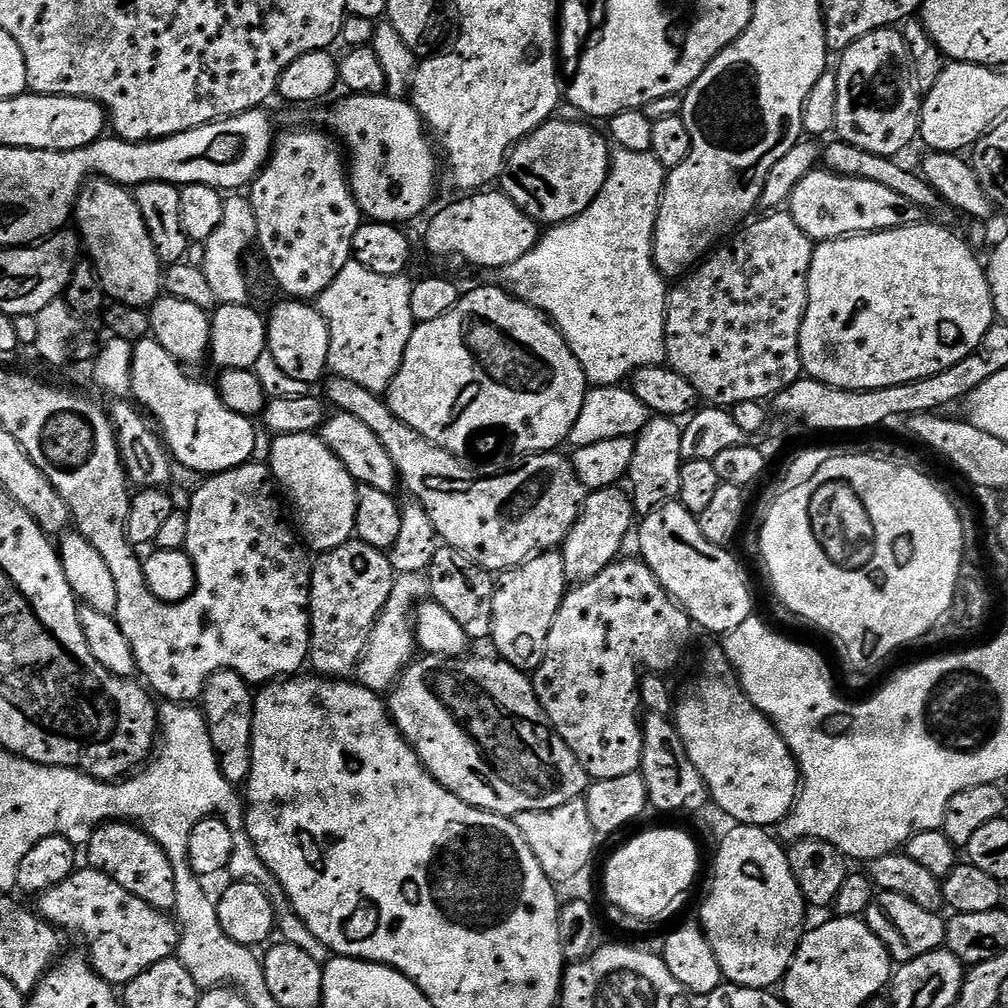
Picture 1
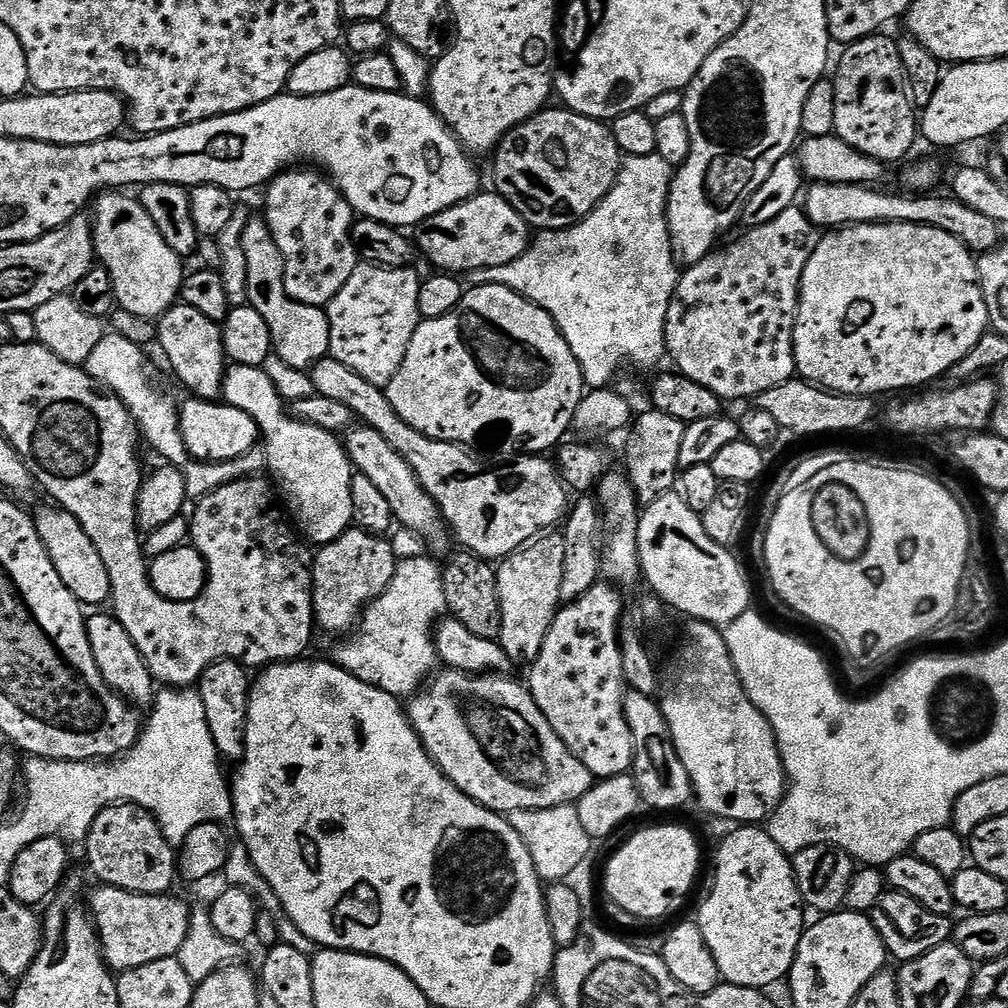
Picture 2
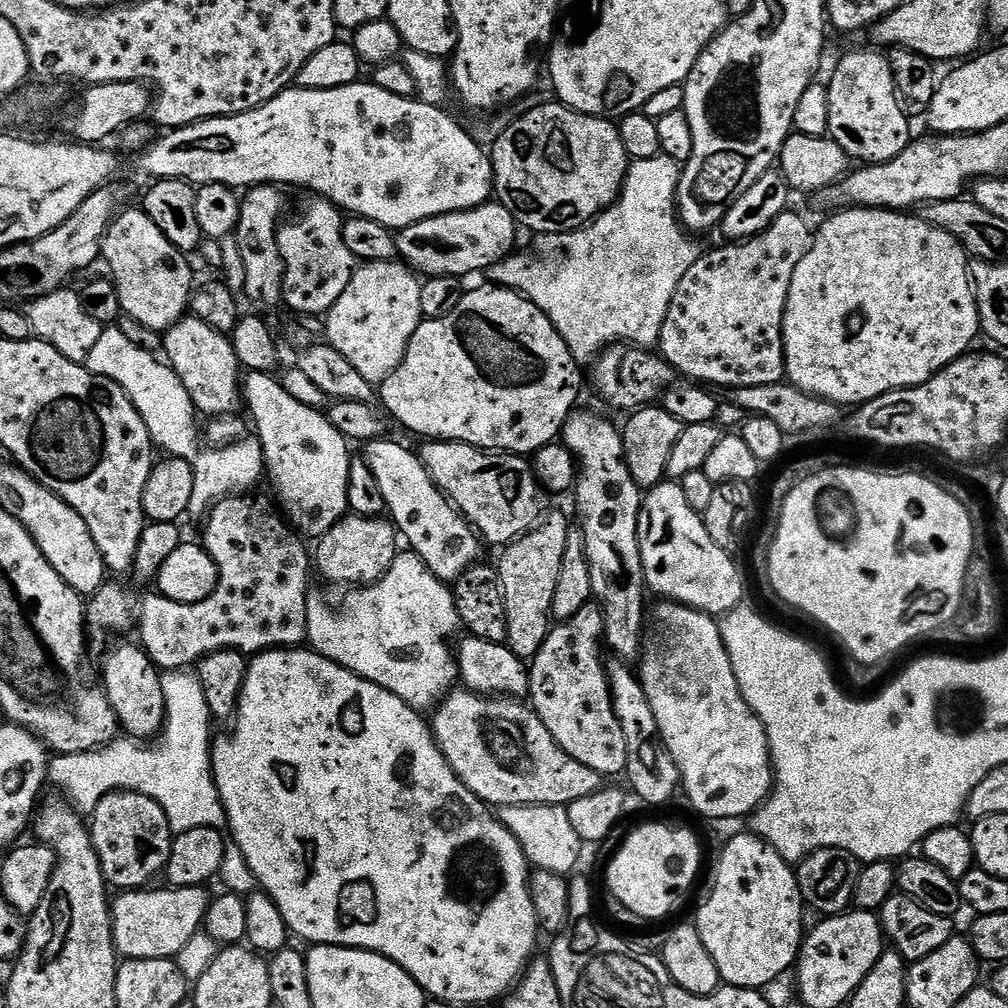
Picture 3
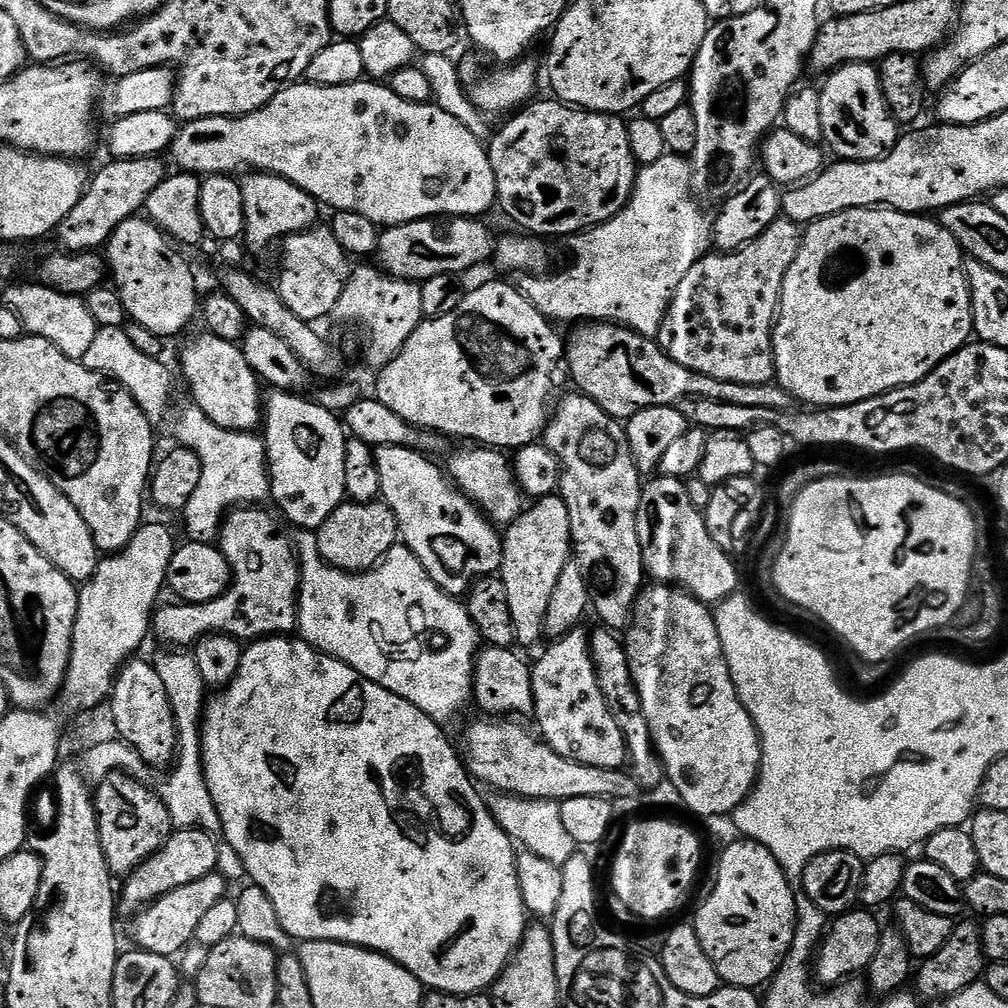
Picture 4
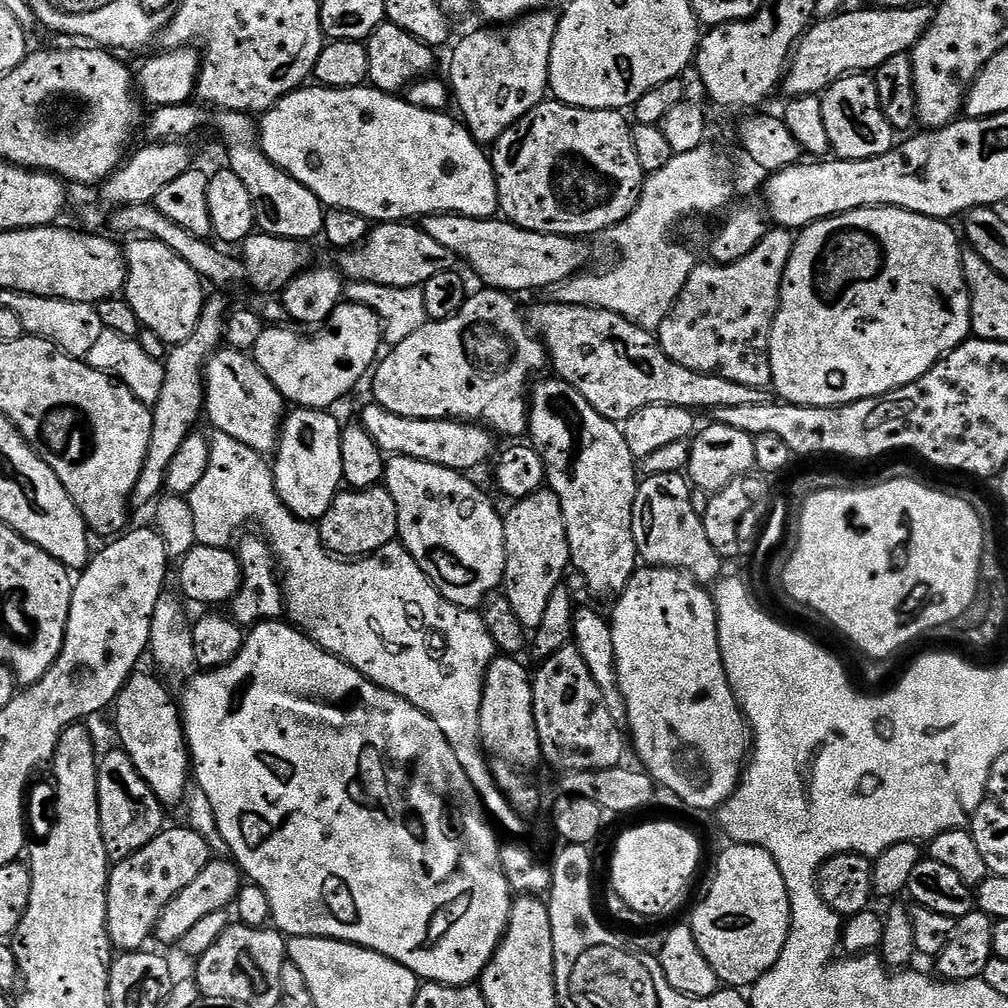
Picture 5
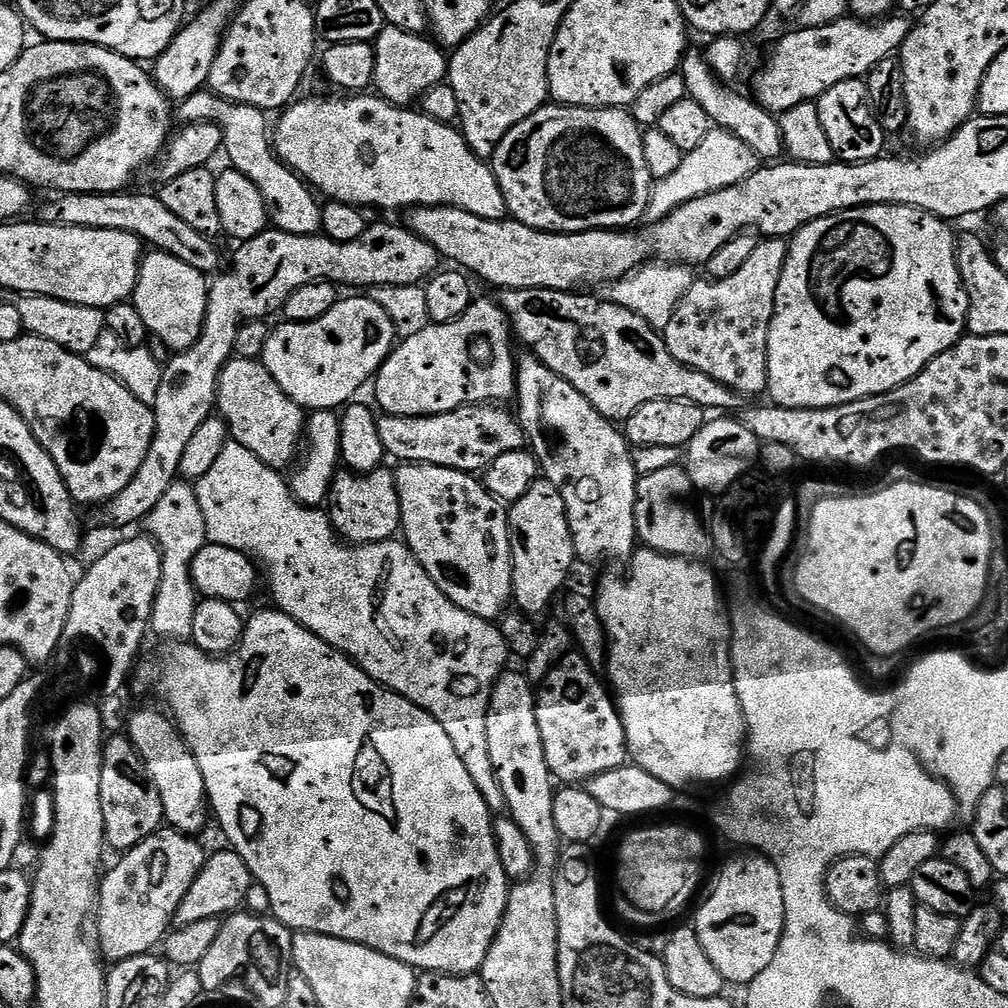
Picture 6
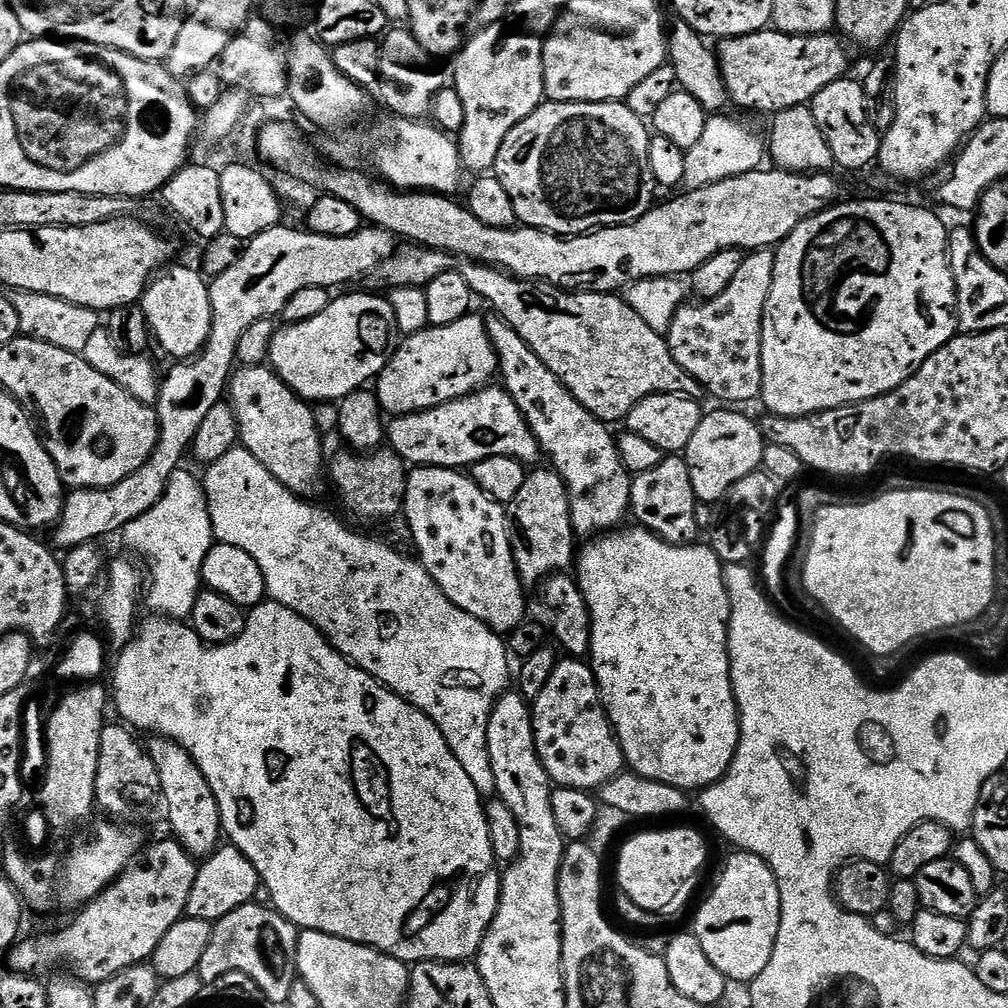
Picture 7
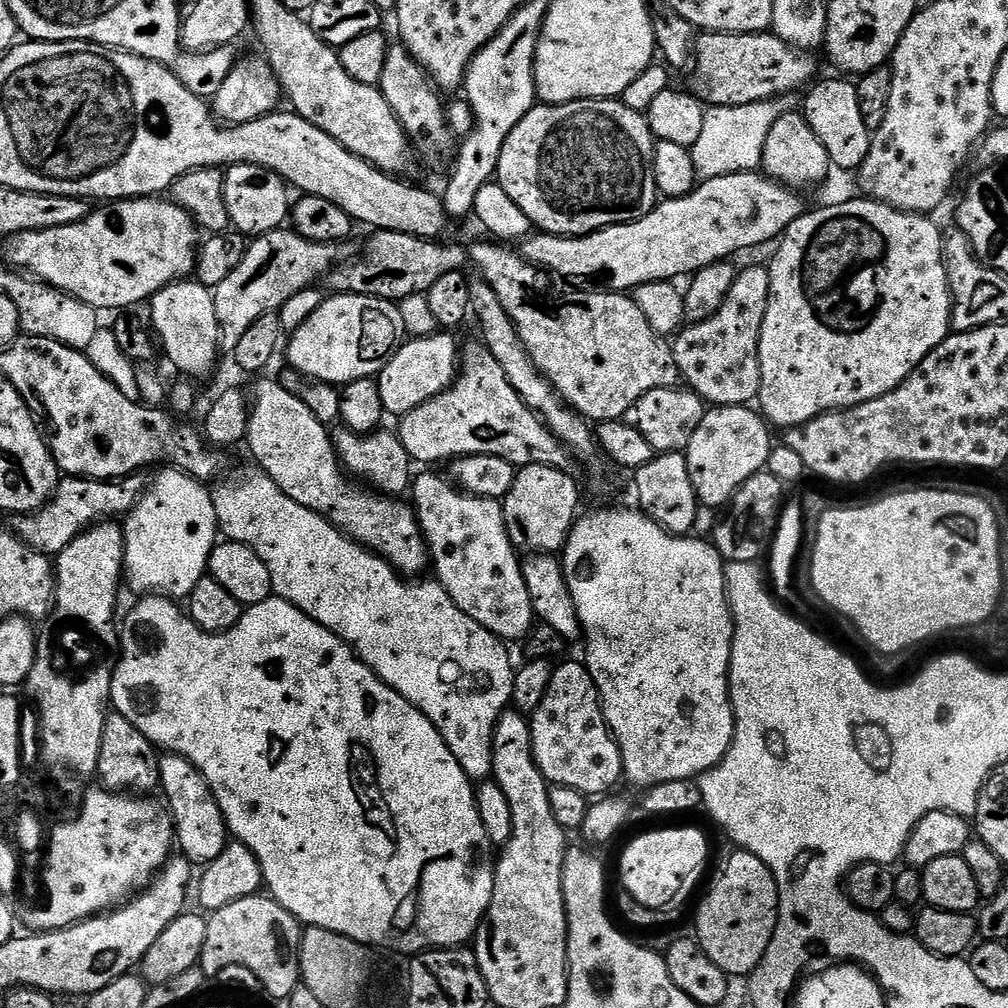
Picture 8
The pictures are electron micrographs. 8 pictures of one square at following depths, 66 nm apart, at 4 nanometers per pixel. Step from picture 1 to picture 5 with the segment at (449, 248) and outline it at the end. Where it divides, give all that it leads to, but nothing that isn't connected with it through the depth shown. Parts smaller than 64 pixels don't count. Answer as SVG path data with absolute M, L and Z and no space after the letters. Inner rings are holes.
M412 222L377 223L357 248L341 251L339 256L339 271L349 281L391 288L419 288L434 278L434 274L449 271L454 263L452 252L446 246L434 242L423 227Z

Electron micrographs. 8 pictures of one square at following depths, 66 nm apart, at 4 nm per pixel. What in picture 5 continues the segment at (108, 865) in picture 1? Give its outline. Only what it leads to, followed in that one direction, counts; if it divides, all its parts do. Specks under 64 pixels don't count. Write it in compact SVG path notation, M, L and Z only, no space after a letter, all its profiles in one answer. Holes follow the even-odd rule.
M123 750L108 752L99 757L96 769L98 782L98 810L100 811L100 825L102 838L108 851L109 861L124 860L130 854L142 850L146 842L150 842L163 832L166 827L164 815L166 809L158 802L154 790L138 774L134 762Z

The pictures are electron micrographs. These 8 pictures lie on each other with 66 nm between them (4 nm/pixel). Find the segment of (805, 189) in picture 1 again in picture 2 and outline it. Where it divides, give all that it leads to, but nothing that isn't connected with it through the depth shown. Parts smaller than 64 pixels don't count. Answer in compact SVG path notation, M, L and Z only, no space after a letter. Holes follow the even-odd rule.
M813 183L810 190L808 192L805 191L802 196L802 207L804 209L804 213L808 216L808 221L813 226L813 229L816 230L835 230L838 228L847 228L854 224L921 224L922 226L934 226L938 230L946 230L946 234L954 234L954 238L958 238L962 241L964 245L967 246L968 251L973 254L983 254L985 252L990 251L990 249L995 248L997 244L1001 243L1002 236L1000 236L1000 232L1002 232L1001 225L996 224L990 218L985 218L983 214L978 214L978 210L970 210L970 206L966 206L962 202L958 202L951 195L945 194L945 196L932 196L936 194L903 194L904 196L895 196L892 192L880 192L884 190L877 190L872 186L865 186L863 184L818 184Z

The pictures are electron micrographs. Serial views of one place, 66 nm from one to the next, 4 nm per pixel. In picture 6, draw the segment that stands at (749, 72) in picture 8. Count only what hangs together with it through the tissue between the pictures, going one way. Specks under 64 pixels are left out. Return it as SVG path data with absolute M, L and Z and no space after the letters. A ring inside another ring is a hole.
M889 14L871 22L845 18L826 26L797 27L796 32L786 33L773 46L764 64L764 72L756 76L754 100L773 114L819 101L820 96L830 90L830 86L867 77L874 66L878 66L878 62L888 56L896 56L911 29L909 17L904 14Z

